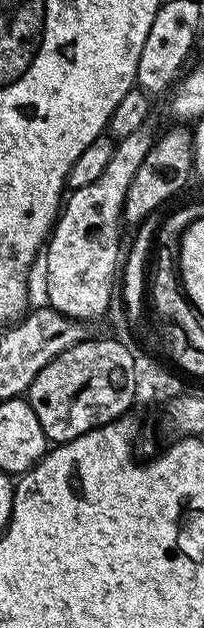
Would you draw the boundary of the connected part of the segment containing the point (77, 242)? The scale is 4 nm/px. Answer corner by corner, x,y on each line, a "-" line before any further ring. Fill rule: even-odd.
156,112
149,113
146,121
135,132
130,132
130,136
121,138
115,143
110,164
106,164
106,172
102,172
102,176
98,176
94,184
86,184
86,188
71,191
63,203
62,213
57,217
55,227
46,242
48,259
45,260
44,266
48,269
47,305
58,313
66,315
70,320
98,317
107,308
108,301
112,298
112,285
114,287
117,285
118,267
122,262
120,226
122,227
124,201
138,168
142,168
142,160
146,160
161,130
159,116

